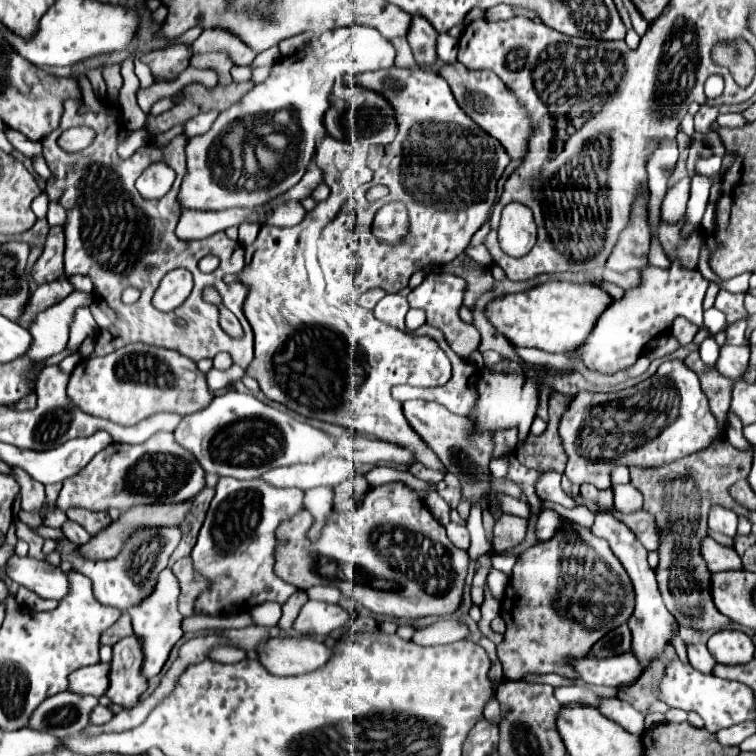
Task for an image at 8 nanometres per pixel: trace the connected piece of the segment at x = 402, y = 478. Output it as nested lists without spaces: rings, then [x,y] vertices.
[[[376,464],[372,466],[368,472],[362,474],[370,486],[378,486],[378,484],[386,484],[386,482],[402,482],[406,486],[410,486],[412,490],[428,490],[430,482],[424,482],[420,478],[416,478],[412,472],[404,472],[396,466],[390,464]]]

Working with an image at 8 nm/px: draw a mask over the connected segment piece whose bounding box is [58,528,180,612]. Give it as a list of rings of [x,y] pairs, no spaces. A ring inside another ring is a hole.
[[[146,528],[142,532],[136,532],[130,538],[130,542],[124,546],[122,554],[112,560],[100,560],[100,562],[84,560],[82,556],[74,554],[74,550],[78,550],[78,546],[68,540],[58,542],[58,550],[62,552],[64,562],[70,562],[74,566],[74,570],[82,572],[84,576],[88,576],[92,580],[94,596],[100,600],[100,604],[126,612],[134,604],[140,604],[142,600],[146,600],[146,596],[150,596],[150,592],[154,592],[158,574],[168,566],[168,558],[174,552],[174,548],[178,546],[178,542],[180,542],[180,528]]]

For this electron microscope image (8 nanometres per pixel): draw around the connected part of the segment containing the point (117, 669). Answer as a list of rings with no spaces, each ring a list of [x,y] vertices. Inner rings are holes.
[[[136,636],[122,638],[114,644],[112,662],[110,662],[110,686],[106,696],[114,704],[122,704],[124,708],[132,708],[142,692],[148,688],[146,678],[140,674],[142,666],[142,650]]]

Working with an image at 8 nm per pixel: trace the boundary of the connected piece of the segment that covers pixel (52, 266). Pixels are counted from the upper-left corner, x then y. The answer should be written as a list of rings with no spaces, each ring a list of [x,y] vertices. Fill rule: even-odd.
[[[50,228],[46,248],[32,268],[32,276],[38,284],[58,280],[64,274],[64,230]]]

